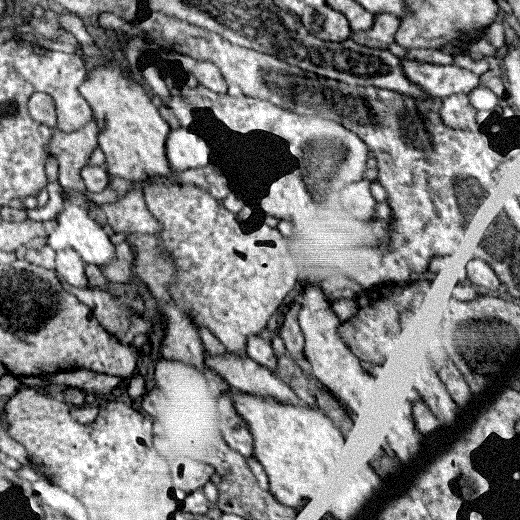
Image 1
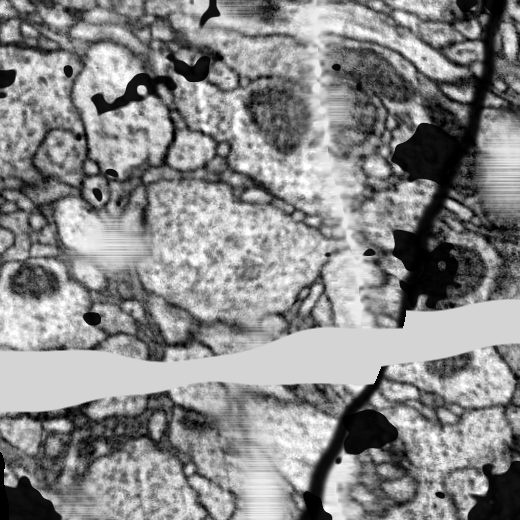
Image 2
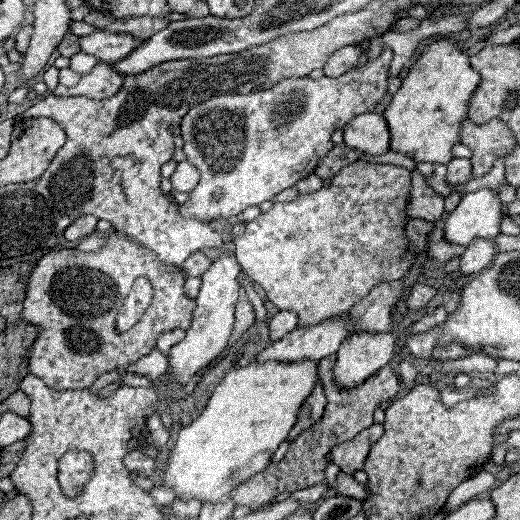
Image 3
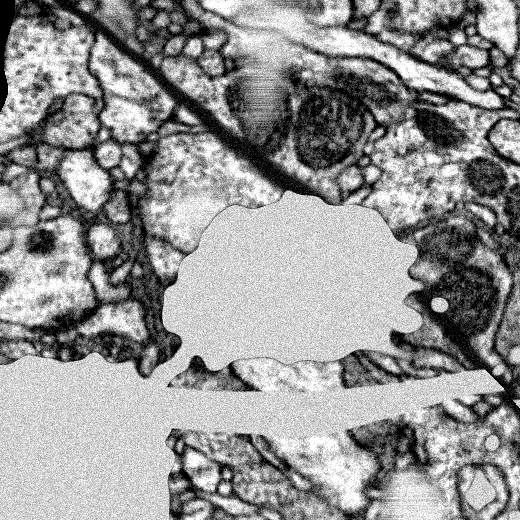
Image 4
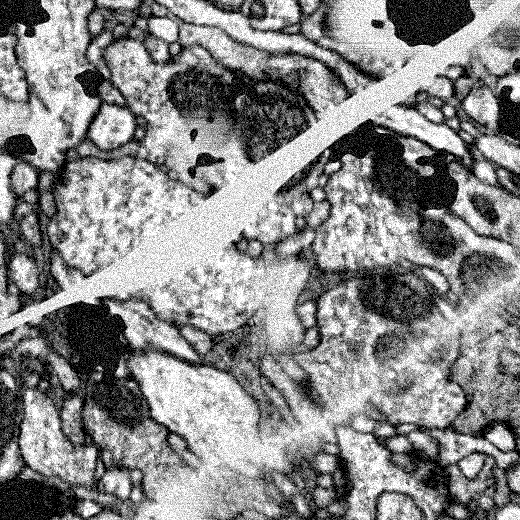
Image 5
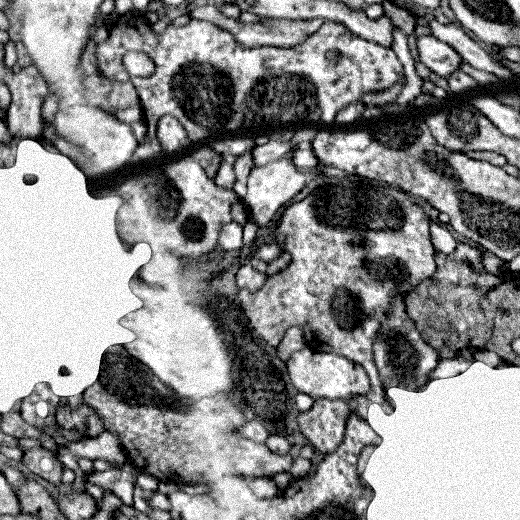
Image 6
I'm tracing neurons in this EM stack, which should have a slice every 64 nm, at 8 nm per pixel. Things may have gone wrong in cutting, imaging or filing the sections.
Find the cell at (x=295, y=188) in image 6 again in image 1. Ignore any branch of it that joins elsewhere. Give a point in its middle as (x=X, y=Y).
(x=336, y=367)

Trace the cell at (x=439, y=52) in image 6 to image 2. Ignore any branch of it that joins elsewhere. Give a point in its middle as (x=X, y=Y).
(x=463, y=54)

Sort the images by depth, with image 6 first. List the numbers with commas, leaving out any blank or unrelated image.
6, 5, 4, 2, 3, 1

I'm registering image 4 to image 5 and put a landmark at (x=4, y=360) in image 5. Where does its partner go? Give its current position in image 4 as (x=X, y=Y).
(x=80, y=334)

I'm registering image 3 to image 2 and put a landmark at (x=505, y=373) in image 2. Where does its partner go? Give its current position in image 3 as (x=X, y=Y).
(x=38, y=355)

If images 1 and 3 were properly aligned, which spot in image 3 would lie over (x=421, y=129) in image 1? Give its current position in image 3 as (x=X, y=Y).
(x=133, y=96)

